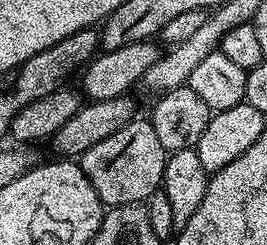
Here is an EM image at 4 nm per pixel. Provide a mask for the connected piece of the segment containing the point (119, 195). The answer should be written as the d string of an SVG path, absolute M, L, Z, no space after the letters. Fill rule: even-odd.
M133 120L114 136L106 136L99 144L94 144L78 159L82 172L90 180L94 192L98 192L105 207L135 206L147 203L149 196L161 189L164 180L166 151L154 133L151 121Z

